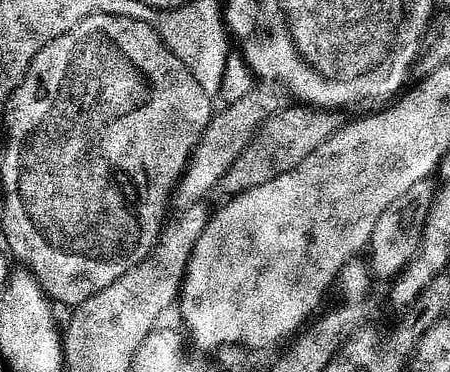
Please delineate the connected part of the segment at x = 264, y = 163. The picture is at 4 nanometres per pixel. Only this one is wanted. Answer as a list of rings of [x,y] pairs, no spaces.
[[[296,107],[298,108],[288,108],[277,116],[269,115],[248,149],[238,158],[238,162],[234,162],[234,166],[230,166],[226,177],[229,197],[240,196],[258,186],[266,186],[266,182],[274,182],[282,174],[290,174],[290,170],[302,166],[302,162],[306,162],[306,158],[310,158],[310,154],[314,154],[318,146],[326,143],[346,123],[345,117],[340,117],[341,113],[336,110]]]

